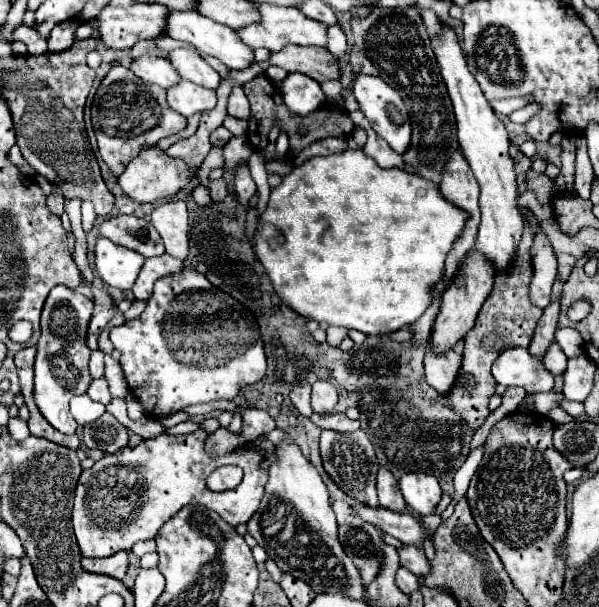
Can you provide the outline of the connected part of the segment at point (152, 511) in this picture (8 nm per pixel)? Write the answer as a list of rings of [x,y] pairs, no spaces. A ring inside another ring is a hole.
[[[206,430],[180,436],[160,434],[142,440],[134,448],[128,446],[114,454],[106,454],[94,462],[90,470],[82,470],[72,508],[72,524],[82,556],[104,558],[120,550],[128,552],[136,542],[152,540],[162,524],[188,504],[212,508],[230,526],[246,524],[264,498],[268,480],[268,468],[262,466],[264,456],[254,446],[212,456],[206,452],[206,440]],[[224,464],[240,466],[244,470],[244,480],[232,490],[212,492],[206,486],[206,478]]]

